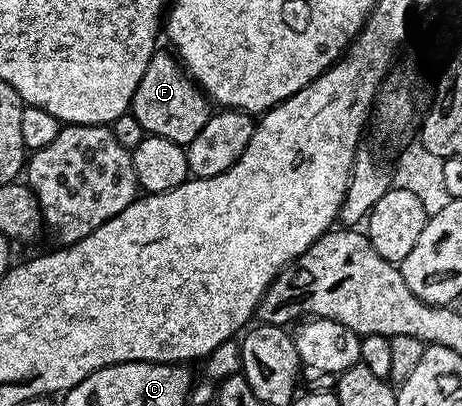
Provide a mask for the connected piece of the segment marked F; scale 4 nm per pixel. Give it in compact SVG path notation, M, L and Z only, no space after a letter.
M159 49L149 61L145 77L141 77L141 85L137 85L137 93L133 93L129 114L140 123L147 135L165 137L174 143L186 145L197 137L197 133L201 133L213 111L207 96L183 70L178 58L171 53L166 55L163 49Z

